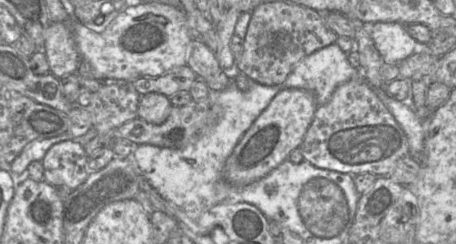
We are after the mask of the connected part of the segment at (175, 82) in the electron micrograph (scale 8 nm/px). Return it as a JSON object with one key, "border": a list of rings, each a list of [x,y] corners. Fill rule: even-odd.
{"border":[[[184,65],[174,68],[158,77],[141,77],[133,81],[106,79],[102,82],[104,84],[131,83],[140,95],[157,92],[170,98],[178,91],[184,90],[189,92],[196,79],[198,79],[198,77],[195,72],[187,65]]]}

